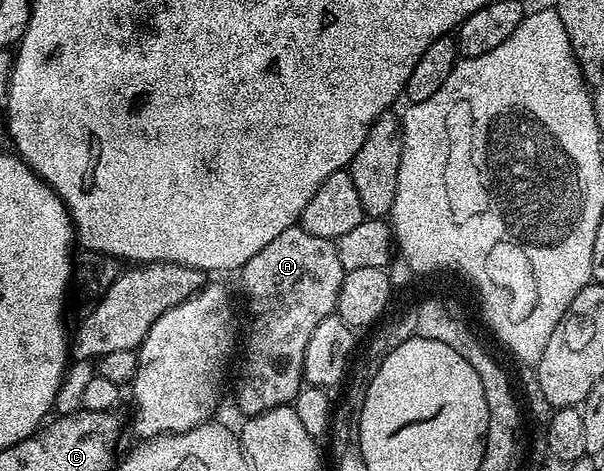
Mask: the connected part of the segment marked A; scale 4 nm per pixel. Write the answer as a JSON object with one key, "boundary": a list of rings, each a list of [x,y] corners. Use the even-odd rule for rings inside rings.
{"boundary":[[[299,225],[286,229],[282,233],[278,233],[278,237],[274,237],[274,241],[270,241],[270,245],[266,245],[259,253],[254,253],[254,257],[250,257],[250,261],[246,261],[246,265],[240,268],[238,278],[240,278],[240,287],[244,290],[244,299],[248,302],[248,336],[243,336],[242,347],[244,343],[244,356],[240,359],[240,368],[236,371],[236,407],[241,411],[241,416],[257,415],[263,411],[269,411],[275,407],[287,407],[296,398],[296,394],[300,392],[304,383],[304,353],[306,344],[310,341],[314,328],[323,321],[328,315],[333,314],[336,309],[336,301],[338,293],[342,287],[346,272],[342,269],[342,261],[338,261],[338,249],[335,242],[326,237],[314,237],[314,233],[306,233]]]}

